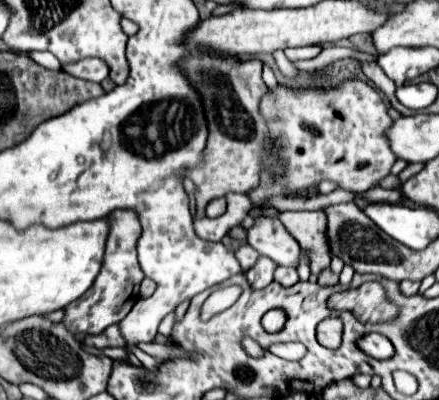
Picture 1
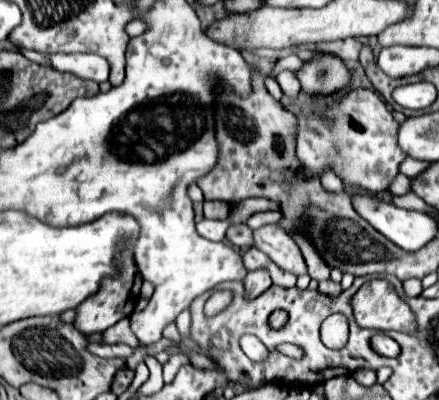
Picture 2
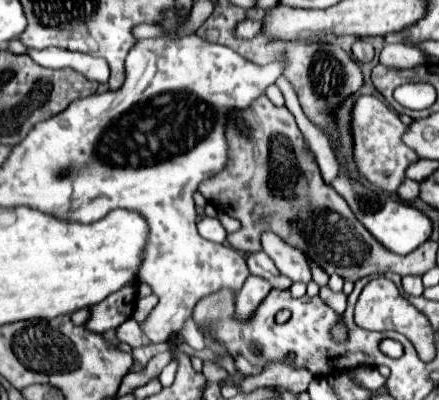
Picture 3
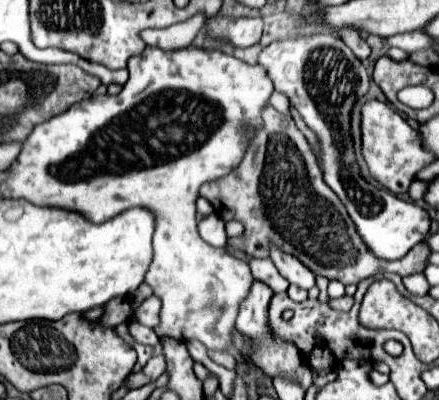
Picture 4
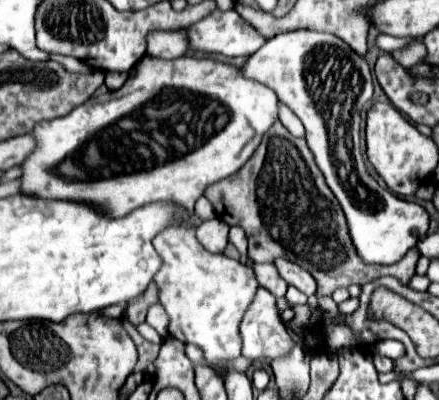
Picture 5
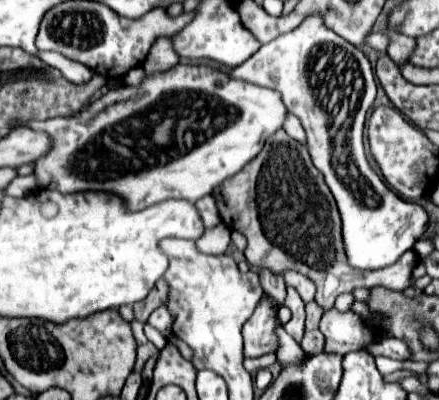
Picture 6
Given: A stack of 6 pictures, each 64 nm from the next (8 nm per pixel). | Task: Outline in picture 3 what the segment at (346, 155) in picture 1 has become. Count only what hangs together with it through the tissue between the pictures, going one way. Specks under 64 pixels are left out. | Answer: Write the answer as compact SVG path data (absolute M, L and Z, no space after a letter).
M360 96L352 110L352 132L354 132L354 160L358 170L378 188L386 192L396 192L400 184L406 180L406 170L414 162L420 160L412 148L408 148L402 140L408 126L400 120L400 116L390 110L376 96Z

